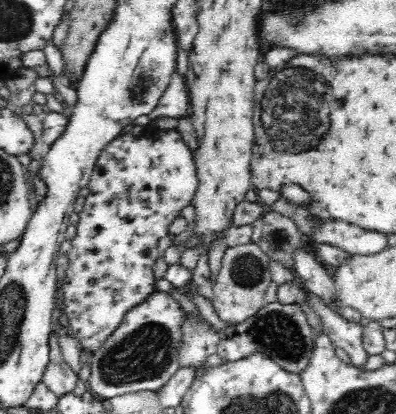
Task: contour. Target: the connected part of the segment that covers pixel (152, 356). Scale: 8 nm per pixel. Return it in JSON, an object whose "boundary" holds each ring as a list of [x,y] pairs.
{"boundary":[[[151,291],[143,300],[131,305],[122,316],[127,318],[125,330],[119,330],[119,336],[115,337],[113,329],[90,351],[87,388],[107,398],[145,389],[158,391],[179,369],[176,353],[180,341],[179,313],[179,303],[164,291]]]}

